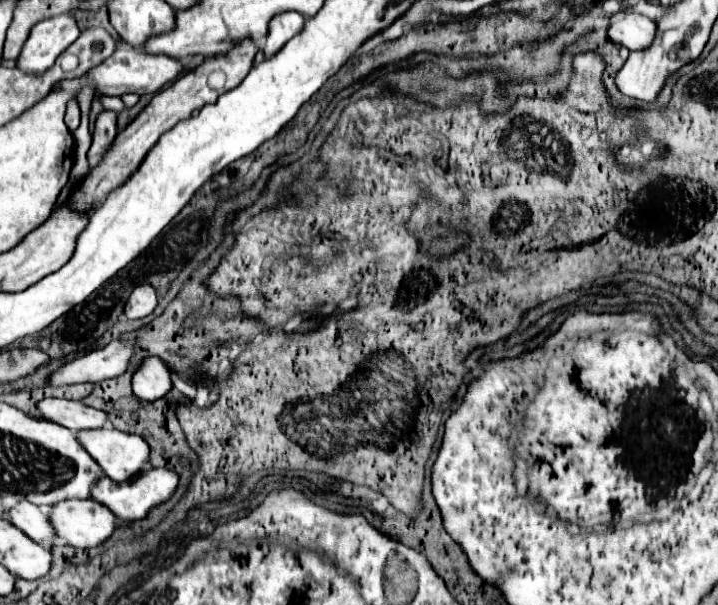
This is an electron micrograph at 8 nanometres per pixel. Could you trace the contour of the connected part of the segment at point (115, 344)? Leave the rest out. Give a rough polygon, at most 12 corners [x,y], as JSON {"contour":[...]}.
{"contour":[[111,341],[65,363],[51,387],[99,383],[127,371],[131,341]]}

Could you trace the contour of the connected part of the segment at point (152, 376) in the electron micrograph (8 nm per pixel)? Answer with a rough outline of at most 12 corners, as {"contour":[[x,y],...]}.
{"contour":[[145,357],[131,379],[133,393],[155,401],[171,391],[169,367]]}

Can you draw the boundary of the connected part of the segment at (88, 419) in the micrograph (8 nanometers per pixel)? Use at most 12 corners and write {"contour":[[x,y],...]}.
{"contour":[[45,397],[35,407],[71,431],[111,427],[103,411]]}

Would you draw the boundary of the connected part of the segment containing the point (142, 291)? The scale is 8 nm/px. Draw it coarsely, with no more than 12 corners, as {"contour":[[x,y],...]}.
{"contour":[[143,283],[131,291],[127,319],[151,315],[155,289]]}

